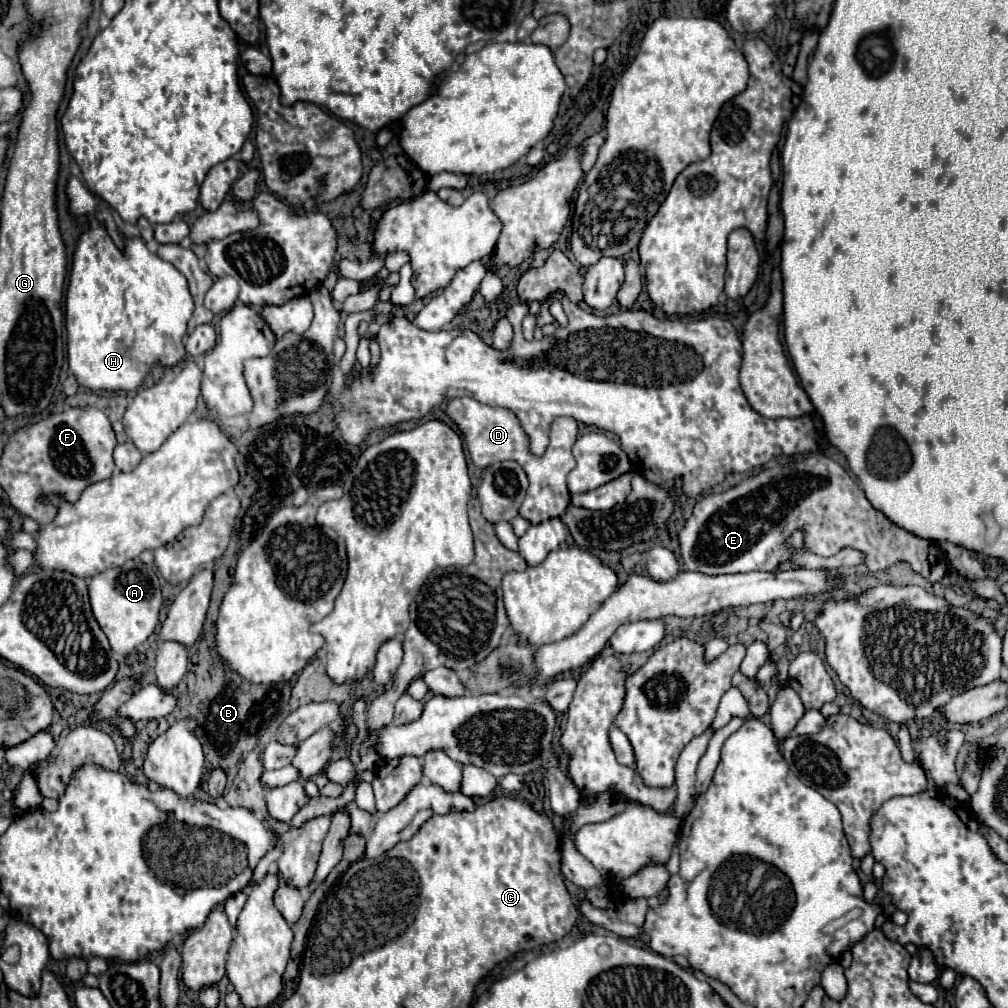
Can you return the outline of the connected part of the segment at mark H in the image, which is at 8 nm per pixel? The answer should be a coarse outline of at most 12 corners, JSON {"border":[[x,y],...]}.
{"border":[[81,234],[67,358],[133,392],[185,358],[185,276],[141,238]]}

